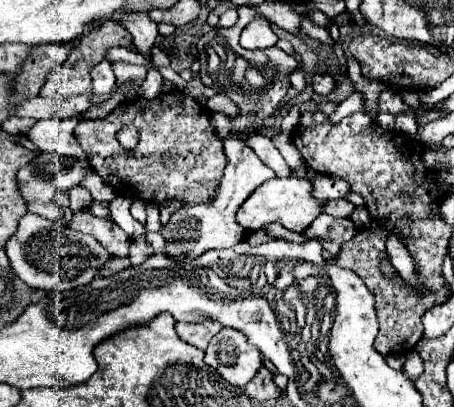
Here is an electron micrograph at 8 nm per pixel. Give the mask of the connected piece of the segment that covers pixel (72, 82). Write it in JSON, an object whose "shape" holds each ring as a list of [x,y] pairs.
{"shape":[[[107,21],[101,29],[97,29],[97,31],[91,33],[91,35],[85,35],[85,37],[81,39],[81,43],[75,47],[75,51],[67,57],[67,61],[65,61],[61,67],[57,67],[57,69],[47,77],[47,81],[45,81],[45,85],[41,87],[41,93],[39,93],[39,95],[45,97],[45,99],[53,99],[53,97],[69,99],[69,97],[73,97],[73,95],[89,93],[89,91],[91,91],[91,75],[89,75],[89,71],[91,71],[99,61],[103,61],[103,59],[99,59],[99,57],[103,57],[105,49],[115,47],[115,45],[123,45],[123,47],[125,47],[127,43],[131,43],[131,35],[129,35],[119,23]]]}

